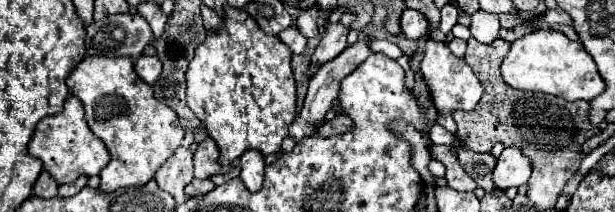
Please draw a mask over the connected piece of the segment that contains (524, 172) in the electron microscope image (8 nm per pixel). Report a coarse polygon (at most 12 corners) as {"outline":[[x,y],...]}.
{"outline":[[506,147],[494,169],[494,185],[520,187],[530,179],[532,161]]}

